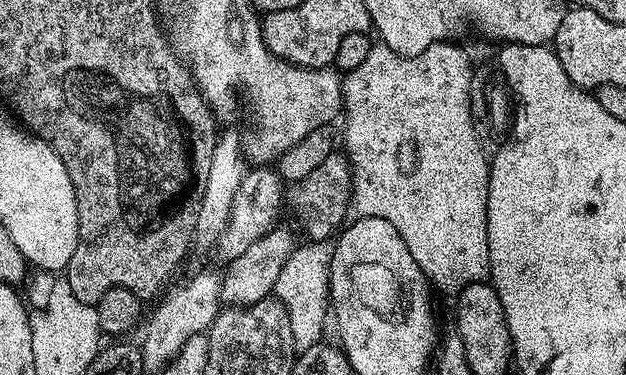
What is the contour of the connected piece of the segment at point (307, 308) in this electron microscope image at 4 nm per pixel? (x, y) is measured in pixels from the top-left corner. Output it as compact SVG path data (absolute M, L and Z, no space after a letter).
M307 241L306 246L299 245L288 256L280 280L276 280L274 294L282 307L288 312L288 320L292 324L294 345L299 351L307 350L309 346L321 343L322 329L328 322L328 307L330 301L330 255L332 246L329 241Z

